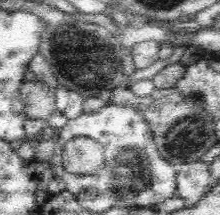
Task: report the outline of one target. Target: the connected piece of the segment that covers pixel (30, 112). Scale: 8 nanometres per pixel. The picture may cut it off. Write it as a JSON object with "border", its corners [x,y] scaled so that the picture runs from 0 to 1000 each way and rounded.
{"border":[[[109,381],[91,414],[109,530],[127,558],[223,558],[255,516],[255,419],[195,381]]]}

